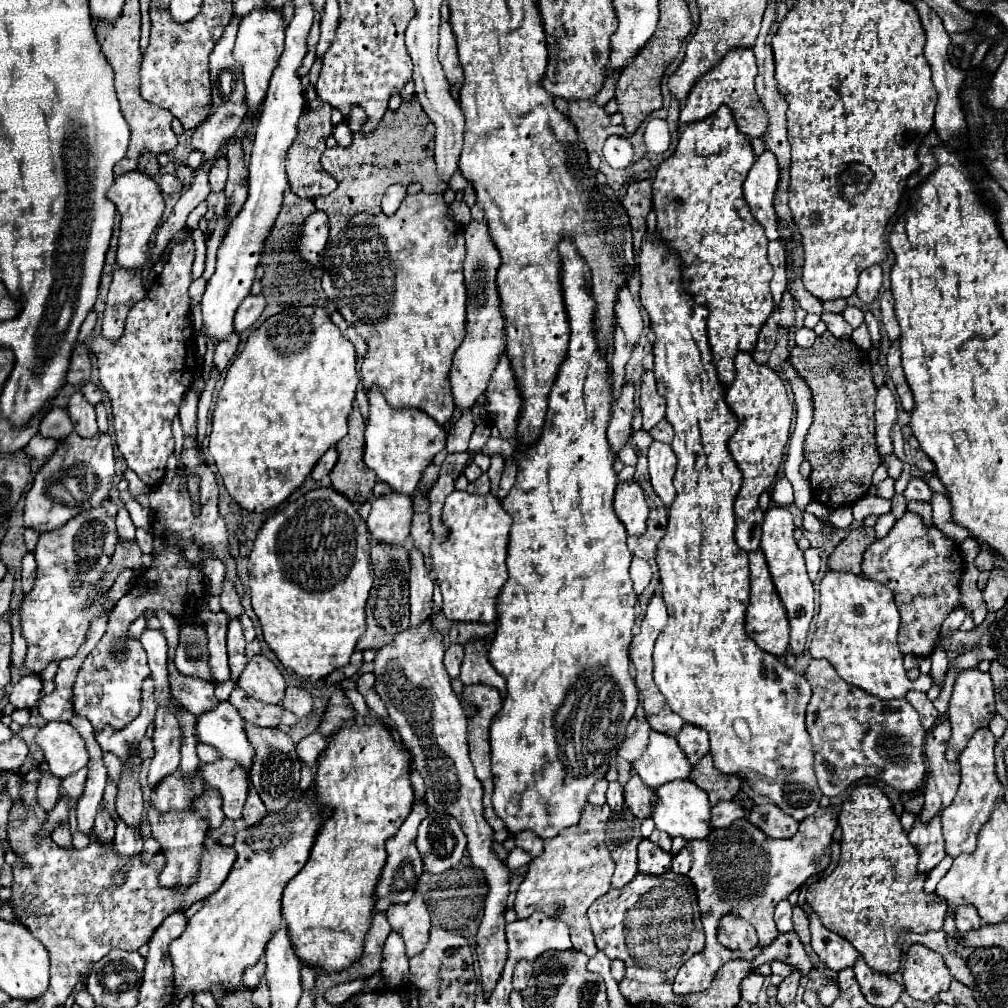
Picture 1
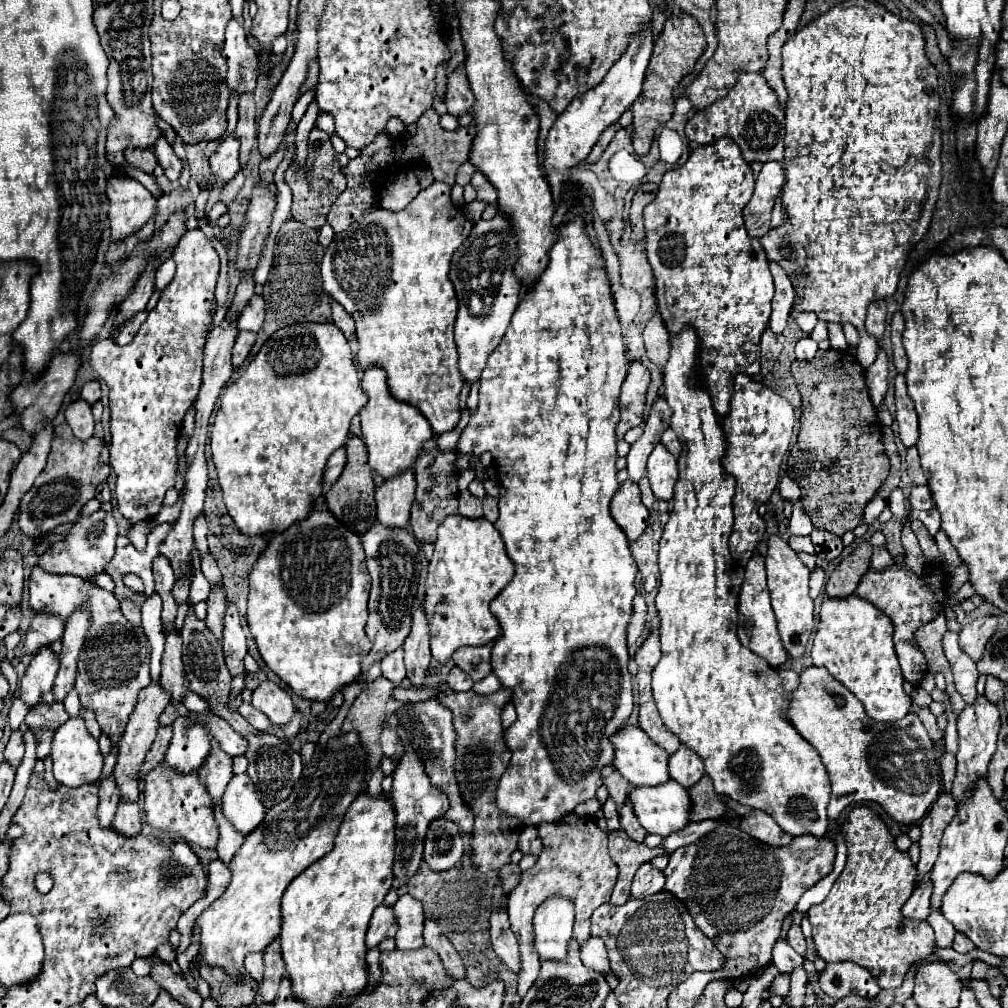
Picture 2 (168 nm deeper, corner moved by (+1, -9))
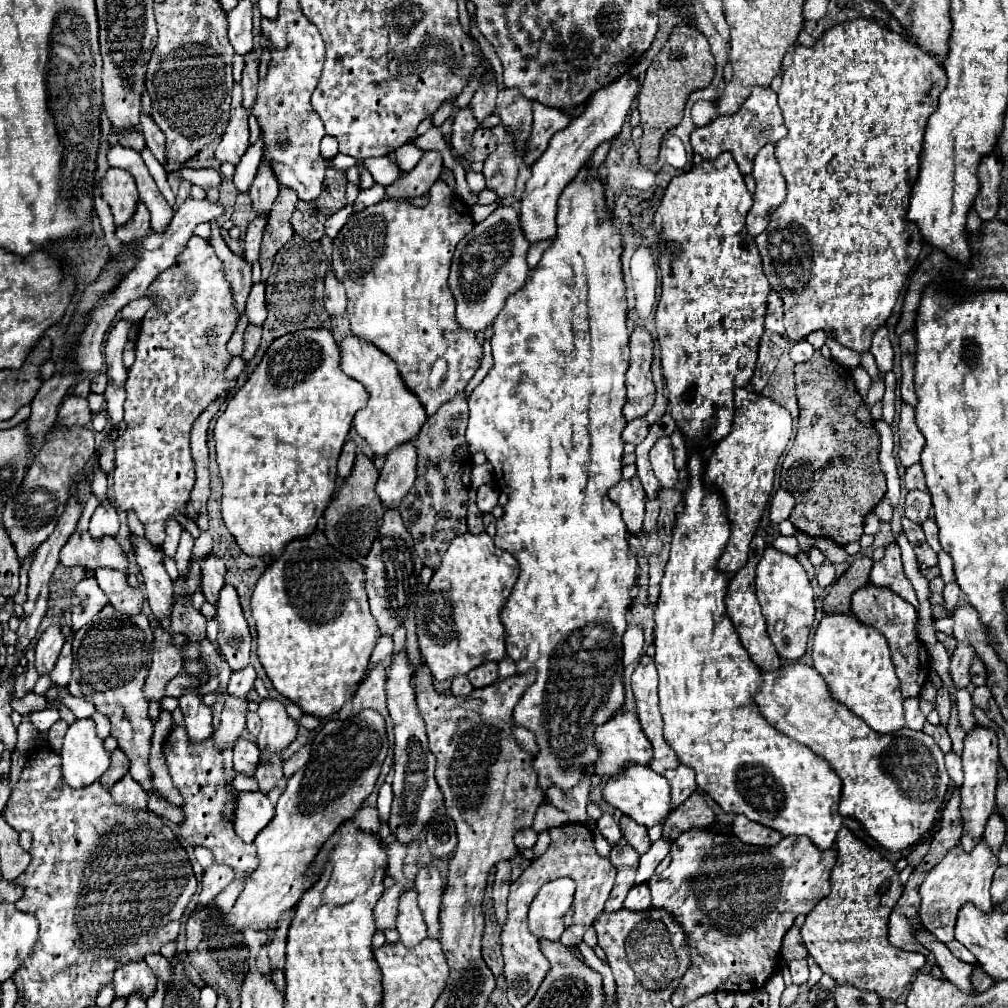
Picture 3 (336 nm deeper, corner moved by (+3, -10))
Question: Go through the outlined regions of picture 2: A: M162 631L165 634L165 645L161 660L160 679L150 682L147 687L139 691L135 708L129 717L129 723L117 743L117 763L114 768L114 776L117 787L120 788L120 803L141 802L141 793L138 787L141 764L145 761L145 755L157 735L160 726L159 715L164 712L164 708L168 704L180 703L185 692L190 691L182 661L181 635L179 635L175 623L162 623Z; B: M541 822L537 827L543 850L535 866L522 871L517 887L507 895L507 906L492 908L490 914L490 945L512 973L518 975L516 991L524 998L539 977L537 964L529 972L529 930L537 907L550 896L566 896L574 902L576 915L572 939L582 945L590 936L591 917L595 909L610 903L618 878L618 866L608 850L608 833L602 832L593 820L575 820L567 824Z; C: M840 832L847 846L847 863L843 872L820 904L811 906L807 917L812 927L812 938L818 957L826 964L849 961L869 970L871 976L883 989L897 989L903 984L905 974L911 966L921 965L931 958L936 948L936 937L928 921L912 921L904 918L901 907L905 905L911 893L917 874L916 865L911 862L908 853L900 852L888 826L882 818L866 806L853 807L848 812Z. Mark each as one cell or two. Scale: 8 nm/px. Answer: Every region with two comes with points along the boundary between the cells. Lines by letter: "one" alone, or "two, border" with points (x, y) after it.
A: two, border (160, 679), (162, 686), (170, 693), (172, 702)
B: two, border (506, 906), (509, 927), (518, 943), (518, 974)
C: one

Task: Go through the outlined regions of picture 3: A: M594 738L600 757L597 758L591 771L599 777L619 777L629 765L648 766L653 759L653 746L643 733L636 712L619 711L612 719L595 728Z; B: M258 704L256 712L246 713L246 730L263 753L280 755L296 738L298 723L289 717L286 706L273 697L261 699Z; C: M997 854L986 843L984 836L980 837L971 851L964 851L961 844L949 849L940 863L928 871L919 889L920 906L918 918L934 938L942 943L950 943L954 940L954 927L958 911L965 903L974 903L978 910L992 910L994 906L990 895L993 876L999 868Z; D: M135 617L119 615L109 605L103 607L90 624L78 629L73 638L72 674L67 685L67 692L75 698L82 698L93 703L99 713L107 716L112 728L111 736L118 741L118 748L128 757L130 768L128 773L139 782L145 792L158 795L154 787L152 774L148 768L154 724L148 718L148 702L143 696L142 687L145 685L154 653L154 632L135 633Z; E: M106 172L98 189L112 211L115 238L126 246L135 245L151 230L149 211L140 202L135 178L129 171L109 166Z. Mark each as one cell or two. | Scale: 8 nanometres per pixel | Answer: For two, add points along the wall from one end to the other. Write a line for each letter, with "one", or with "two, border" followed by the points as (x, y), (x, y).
A: one
B: two, border (256, 711), (260, 721), (260, 728), (256, 738)
C: one
D: one
E: two, border (139, 201), (132, 216), (116, 227)

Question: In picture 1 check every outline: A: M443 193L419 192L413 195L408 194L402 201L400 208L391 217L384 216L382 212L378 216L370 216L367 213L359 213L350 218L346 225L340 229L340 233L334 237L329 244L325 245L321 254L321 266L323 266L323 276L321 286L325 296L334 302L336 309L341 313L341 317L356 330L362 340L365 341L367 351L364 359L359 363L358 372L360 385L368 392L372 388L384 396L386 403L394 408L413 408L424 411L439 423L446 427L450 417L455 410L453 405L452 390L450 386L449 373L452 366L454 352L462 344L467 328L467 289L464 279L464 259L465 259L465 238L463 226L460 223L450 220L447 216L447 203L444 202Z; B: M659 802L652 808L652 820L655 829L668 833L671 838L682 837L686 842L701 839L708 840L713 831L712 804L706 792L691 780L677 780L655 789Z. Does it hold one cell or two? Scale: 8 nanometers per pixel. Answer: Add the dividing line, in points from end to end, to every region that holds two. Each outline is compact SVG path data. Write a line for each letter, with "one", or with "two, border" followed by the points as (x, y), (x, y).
A: one
B: one

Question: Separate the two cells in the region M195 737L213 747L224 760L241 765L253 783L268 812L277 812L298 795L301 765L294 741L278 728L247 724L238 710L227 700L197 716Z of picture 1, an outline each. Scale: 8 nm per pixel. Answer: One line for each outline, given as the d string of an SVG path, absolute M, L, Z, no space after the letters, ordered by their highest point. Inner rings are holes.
M227 700L197 716L195 737L213 747L224 760L241 765L250 779L256 752L246 736L245 726L238 710Z
M247 724L246 736L256 752L255 764L250 778L256 792L264 802L268 812L277 812L288 805L292 798L298 795L301 765L294 741L288 734L278 728L265 728Z

